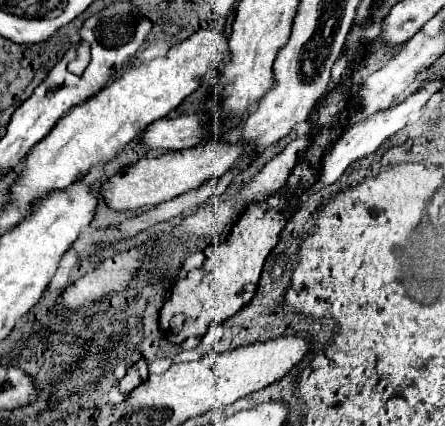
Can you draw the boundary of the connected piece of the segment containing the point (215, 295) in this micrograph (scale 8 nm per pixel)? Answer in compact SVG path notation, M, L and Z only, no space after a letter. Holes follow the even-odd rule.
M281 194L279 198L273 196L265 204L249 206L243 216L233 226L227 240L219 246L207 246L205 254L207 260L203 268L193 270L185 280L179 280L173 288L171 298L163 304L159 312L159 330L165 338L173 344L183 344L187 338L203 338L211 322L225 322L235 316L255 294L259 274L267 254L275 248L279 240L279 232L285 226L287 218L287 202ZM183 314L185 320L181 326L171 326L173 316Z

